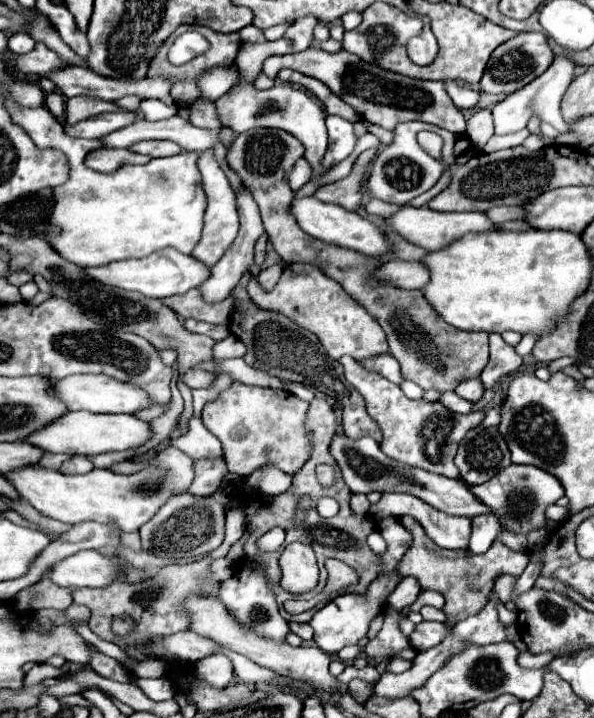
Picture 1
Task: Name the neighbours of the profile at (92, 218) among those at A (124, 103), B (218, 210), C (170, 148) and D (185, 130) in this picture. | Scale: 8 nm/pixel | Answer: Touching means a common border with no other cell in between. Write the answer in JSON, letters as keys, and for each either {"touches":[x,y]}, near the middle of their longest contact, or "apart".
{"A":"apart","B":{"touches":[206,199]},"C":{"touches":[166,156]},"D":{"touches":[190,150]}}

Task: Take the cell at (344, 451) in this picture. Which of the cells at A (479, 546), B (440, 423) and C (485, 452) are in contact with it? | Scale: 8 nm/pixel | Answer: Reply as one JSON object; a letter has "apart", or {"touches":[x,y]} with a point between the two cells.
{"A":{"touches":[481,514]},"B":{"touches":[413,465]},"C":{"touches":[464,481]}}

